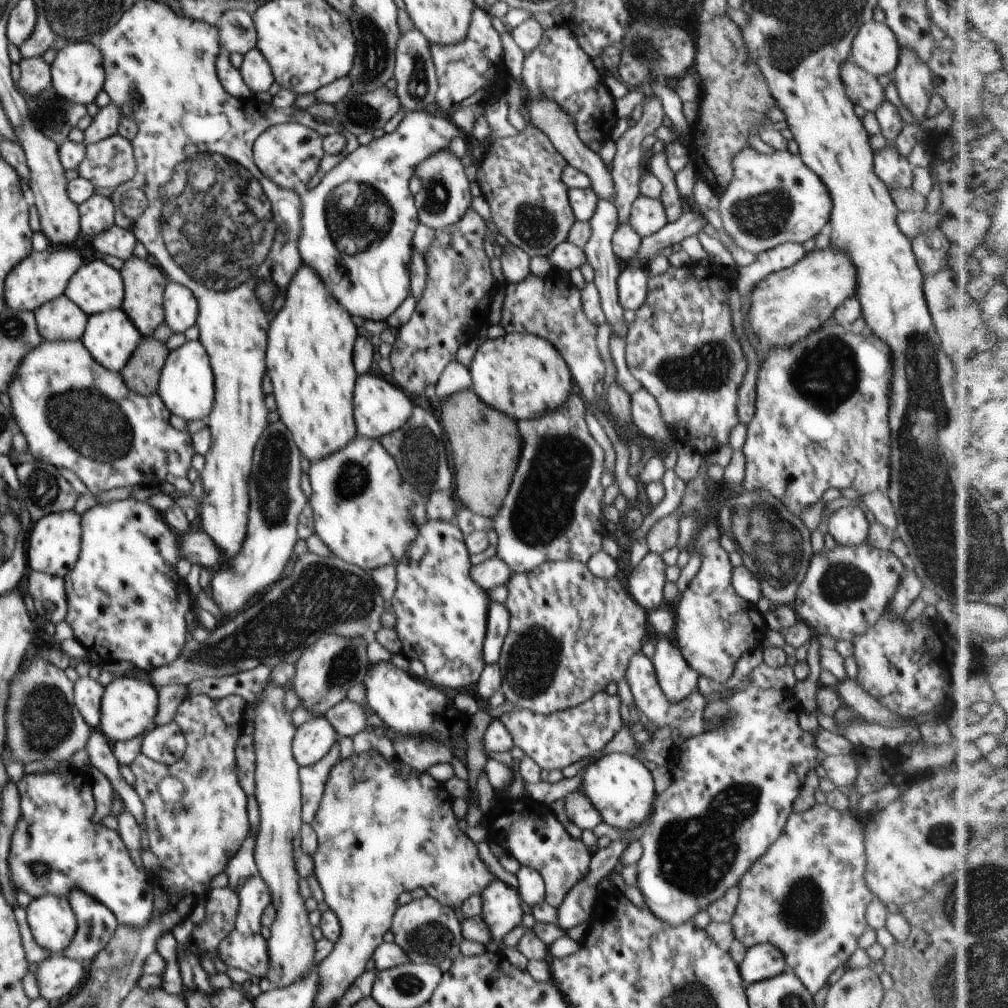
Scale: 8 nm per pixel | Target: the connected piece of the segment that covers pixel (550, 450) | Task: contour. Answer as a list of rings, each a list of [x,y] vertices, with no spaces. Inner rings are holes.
[[[570,393],[568,398],[564,401],[564,404],[559,406],[556,410],[546,412],[530,420],[517,420],[517,427],[519,428],[523,442],[519,458],[520,464],[518,464],[517,469],[515,470],[514,480],[512,480],[510,488],[504,497],[502,506],[500,507],[498,514],[493,518],[493,528],[498,535],[497,555],[510,566],[512,574],[527,573],[529,570],[536,569],[540,563],[543,563],[546,560],[562,561],[566,560],[566,558],[578,558],[582,562],[587,563],[594,553],[597,553],[602,549],[602,538],[607,534],[601,505],[604,488],[600,484],[600,477],[605,470],[605,452],[590,434],[585,419],[588,410],[587,402],[582,397],[582,394]]]

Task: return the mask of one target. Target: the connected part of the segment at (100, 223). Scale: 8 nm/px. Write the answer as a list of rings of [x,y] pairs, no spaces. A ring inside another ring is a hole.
[[[93,194],[80,206],[81,231],[95,238],[114,225],[114,203],[109,197]]]

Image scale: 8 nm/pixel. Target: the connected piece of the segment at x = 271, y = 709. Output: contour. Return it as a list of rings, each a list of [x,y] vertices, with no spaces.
[[[270,682],[261,691],[259,700],[251,704],[255,709],[254,718],[254,748],[255,748],[255,797],[257,798],[260,811],[259,831],[255,844],[255,861],[259,875],[264,879],[271,894],[271,903],[276,909],[276,917],[270,925],[270,938],[267,940],[269,952],[269,969],[267,978],[278,988],[289,987],[298,979],[309,975],[316,970],[315,944],[312,937],[312,924],[308,921],[310,911],[305,905],[305,899],[300,895],[300,875],[295,865],[292,840],[301,832],[303,820],[301,819],[301,784],[299,781],[299,764],[292,752],[292,741],[296,728],[292,725],[292,713],[284,707],[284,696],[288,688],[277,687]]]

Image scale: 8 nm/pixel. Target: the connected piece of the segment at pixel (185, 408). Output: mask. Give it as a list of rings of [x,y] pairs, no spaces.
[[[186,341],[169,352],[159,378],[158,395],[168,411],[184,420],[206,420],[215,399],[215,384],[211,362],[202,343]]]

